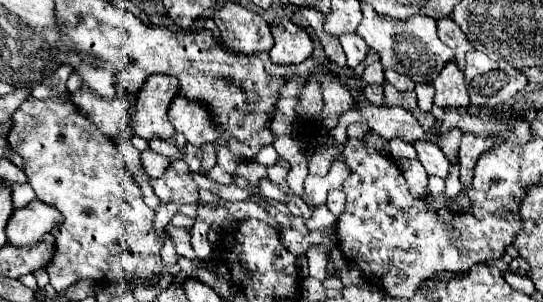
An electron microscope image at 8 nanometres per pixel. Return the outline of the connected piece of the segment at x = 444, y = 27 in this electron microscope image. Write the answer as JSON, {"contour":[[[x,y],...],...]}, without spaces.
{"contour":[[[452,18],[438,20],[438,36],[446,46],[450,46],[454,50],[458,68],[464,68],[464,56],[466,56],[466,52],[472,50],[472,44],[466,40],[460,26],[456,26],[456,22],[452,22]]]}

